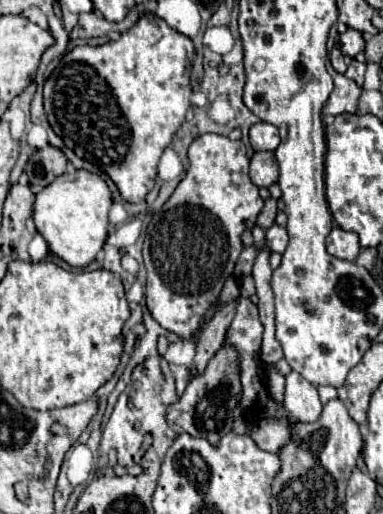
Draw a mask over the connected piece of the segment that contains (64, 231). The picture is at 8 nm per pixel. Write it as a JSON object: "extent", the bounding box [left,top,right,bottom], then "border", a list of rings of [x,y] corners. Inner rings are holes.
{"extent":[32,171,110,267],"border":[[[76,171],[72,175],[64,173],[36,195],[32,219],[36,231],[46,239],[54,255],[58,255],[70,267],[86,267],[104,247],[108,235],[110,205],[110,189],[100,175],[88,171]]]}

